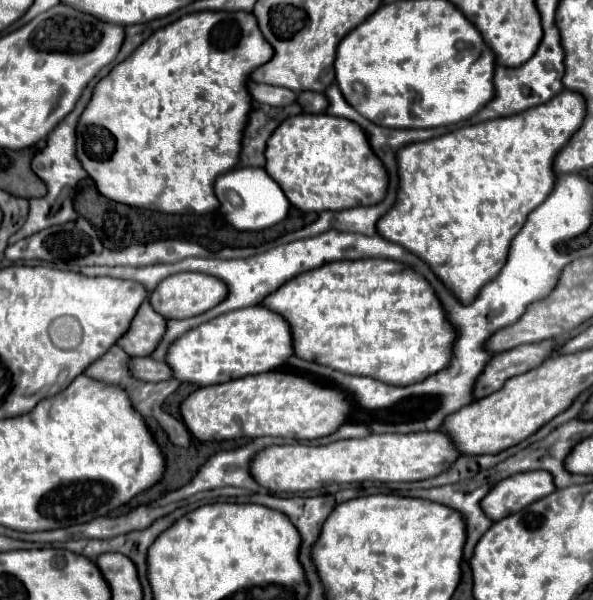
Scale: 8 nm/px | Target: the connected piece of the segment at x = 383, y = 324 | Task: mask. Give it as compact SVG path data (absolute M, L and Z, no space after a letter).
M333 261L293 277L259 305L281 315L289 323L295 357L347 375L365 375L389 385L409 385L425 379L425 375L433 375L433 371L441 371L441 367L449 363L453 331L449 331L449 323L445 323L445 311L441 311L435 291L423 277L397 261Z

